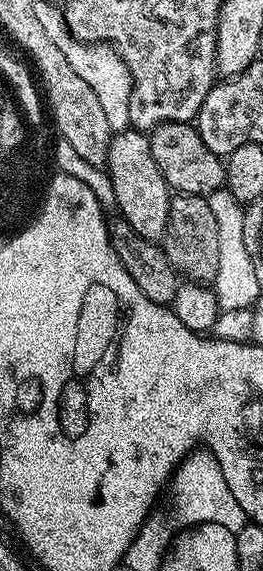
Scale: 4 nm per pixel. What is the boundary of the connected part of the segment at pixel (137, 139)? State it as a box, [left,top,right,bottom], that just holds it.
[104,127,172,242]

